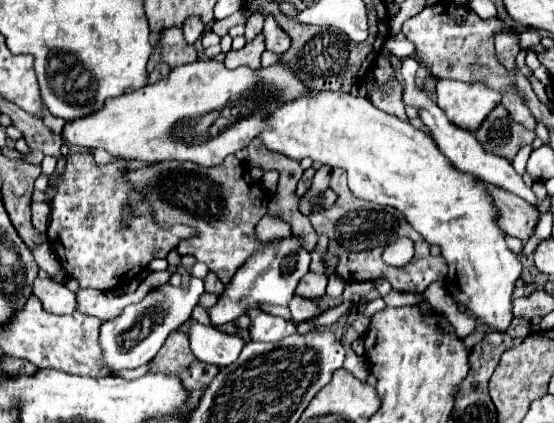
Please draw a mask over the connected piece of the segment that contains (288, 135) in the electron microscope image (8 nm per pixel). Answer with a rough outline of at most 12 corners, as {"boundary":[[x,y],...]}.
{"boundary":[[346,92],[268,116],[262,142],[348,172],[448,262],[490,328],[520,258],[484,182],[410,122]]}

